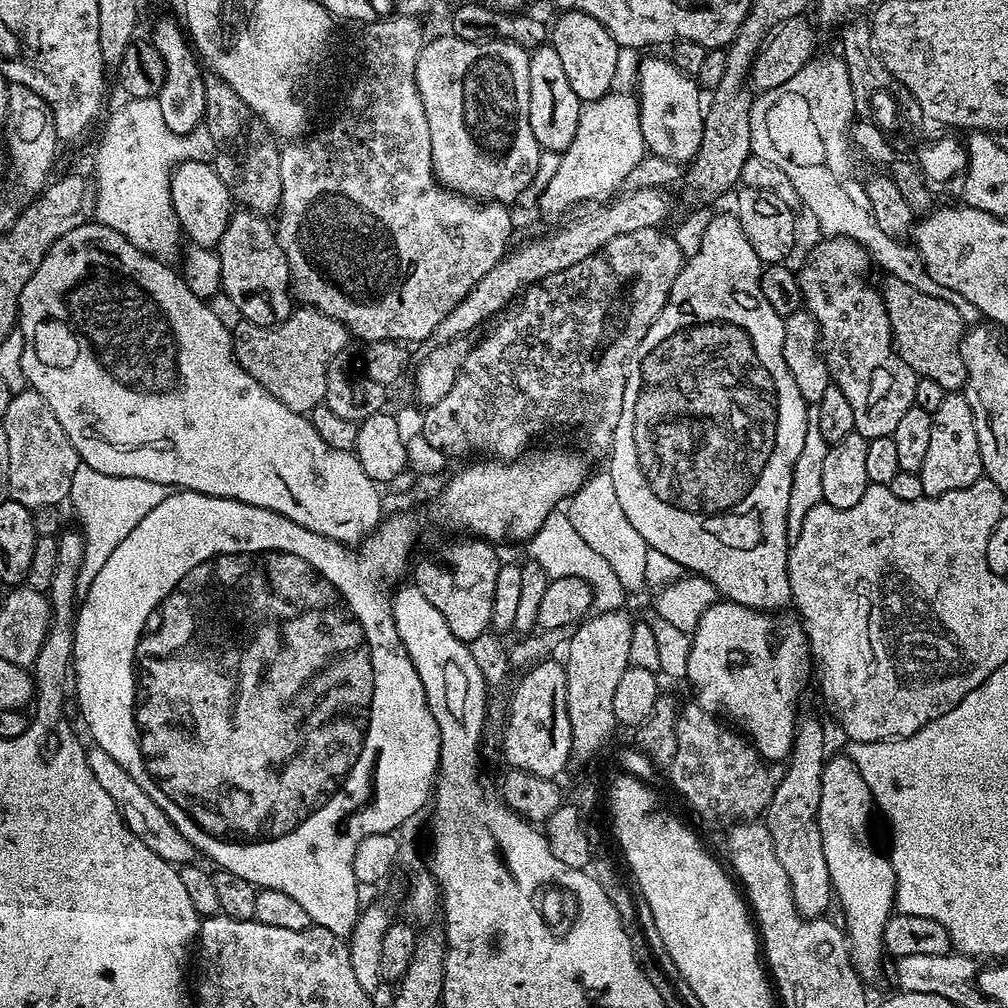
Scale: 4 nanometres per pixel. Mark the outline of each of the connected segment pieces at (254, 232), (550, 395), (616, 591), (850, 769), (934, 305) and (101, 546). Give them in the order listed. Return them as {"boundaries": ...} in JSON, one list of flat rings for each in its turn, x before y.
{"boundaries":[[[247,210,233,211,226,232,220,239,218,255,221,262,220,287,223,295,228,295,229,302,240,311,239,315,243,319,269,328,271,324,281,324,294,311,294,297,288,278,286,254,278,242,273,225,265,217]],[[660,228,634,230,634,234,622,234,618,238,614,238,605,248,601,248,590,258,586,258,558,274,550,274,537,284,525,288,515,307,505,311,497,319,501,320,489,330,488,337,485,340,477,339,473,343,466,362,462,362,458,378,454,378,454,386,450,386,450,394,446,394,446,398,442,398,440,402,423,413,425,416,422,434,426,438,426,442,430,442,430,446,442,450,445,457,448,458,472,456,468,458,491,458,507,462,521,459,522,452,520,451,531,440,538,439,543,432,548,432,551,428,584,428,585,438,594,447,604,448,604,450,611,449,612,435,618,426,618,418,622,418,622,394,628,381,628,364,632,361,632,355,638,350,642,338,646,338,646,330,650,330,650,326,658,318,662,306,666,306,670,290,684,266,685,259,682,250,678,250,675,235,668,233,667,236]],[[557,510,548,515,546,522,542,522,542,526,532,535,532,539,527,541,526,548,532,555,529,556,531,563,537,564,548,575,549,581,580,578,586,582,592,591,592,608,597,613,618,612,625,607,626,591,618,582,613,567,574,530,574,525,564,510]],[[847,754,829,755,824,761,822,770,822,794,818,802,818,826,822,834,822,850,826,854,826,866,830,866,830,878,835,899,844,910,842,927,848,942,848,955,852,957,852,965,861,980,871,982,880,972,880,963,886,959,883,932,889,918,894,914,896,902,896,871,889,853,880,852,878,845,872,841,872,812,874,801,870,786,862,778,858,766]],[[885,275,883,279,880,297,890,318,892,342,902,362,913,368,917,377,925,376,930,382,938,382,945,393,960,392,966,382,966,362,962,356,966,325,958,310,954,310,943,295,922,294,910,286,910,282,902,282,902,278]],[[81,463,78,470,74,470,74,482,70,482,70,494,68,500,80,519,79,527,84,534,84,557,82,558,82,570,78,574,77,593,83,594,90,590,94,578,98,578,98,570,106,566,110,554,114,549,154,506,166,502,170,495,170,489,162,482,146,482,146,478,122,478,102,474,90,466]]]}

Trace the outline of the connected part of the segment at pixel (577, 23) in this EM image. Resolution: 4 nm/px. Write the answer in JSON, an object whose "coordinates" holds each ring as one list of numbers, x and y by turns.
{"coordinates":[[560,12,557,17,556,25,553,23,550,28,550,43,554,50,558,50,558,59,566,70,570,87,582,102,602,98,612,91,611,82,614,70,617,69,620,45,614,42,614,38,610,38,606,26,590,18,590,14]]}

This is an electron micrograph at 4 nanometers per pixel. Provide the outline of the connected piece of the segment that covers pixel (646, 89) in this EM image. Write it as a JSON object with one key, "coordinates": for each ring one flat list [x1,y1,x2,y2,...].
{"coordinates":[[660,54,652,57,656,62,656,72,644,72,644,77,638,80,640,126,645,149,653,156,691,162,698,146,702,146,705,113,702,100,700,104,702,89,693,77,674,67,671,59]]}

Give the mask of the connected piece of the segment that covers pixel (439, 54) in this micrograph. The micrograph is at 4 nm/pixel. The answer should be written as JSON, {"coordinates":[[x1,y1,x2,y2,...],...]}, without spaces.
{"coordinates":[[451,34,440,36,437,40,429,39,421,48,416,59,416,85,420,88,420,97,424,113,428,119,430,128,430,154,432,155,432,173,437,181,449,192,457,192,460,196,466,196,469,200,481,202,499,202,505,206,512,206,512,203,519,198,520,192,528,192,532,187,532,179,538,170,540,143,534,138,534,130,530,130,530,118,528,107,530,106,530,52,527,48,514,46,514,42,505,40,463,40]]}

